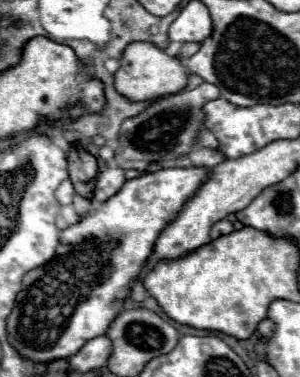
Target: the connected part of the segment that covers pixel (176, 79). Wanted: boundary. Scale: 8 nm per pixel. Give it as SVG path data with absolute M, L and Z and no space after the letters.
M148 41L130 43L124 49L120 61L122 63L114 75L114 85L116 85L116 91L128 97L130 101L152 101L158 97L166 97L182 91L188 83L188 67L184 65L184 61L168 55L164 49Z

